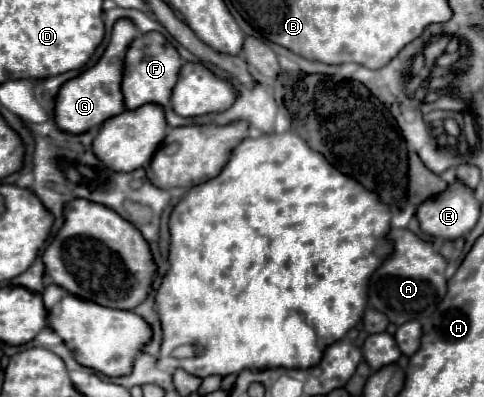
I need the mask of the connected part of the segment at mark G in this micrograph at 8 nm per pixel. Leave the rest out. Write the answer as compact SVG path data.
M120 19L116 21L112 35L110 35L110 43L104 51L104 55L100 57L100 61L90 67L88 71L80 73L78 77L66 81L54 101L54 123L62 133L70 133L70 135L80 135L90 131L92 127L100 127L106 119L120 115L122 109L122 91L120 91L120 81L122 81L122 53L126 53L126 45L130 45L130 41L136 35L136 27L132 25L132 21L128 19Z

